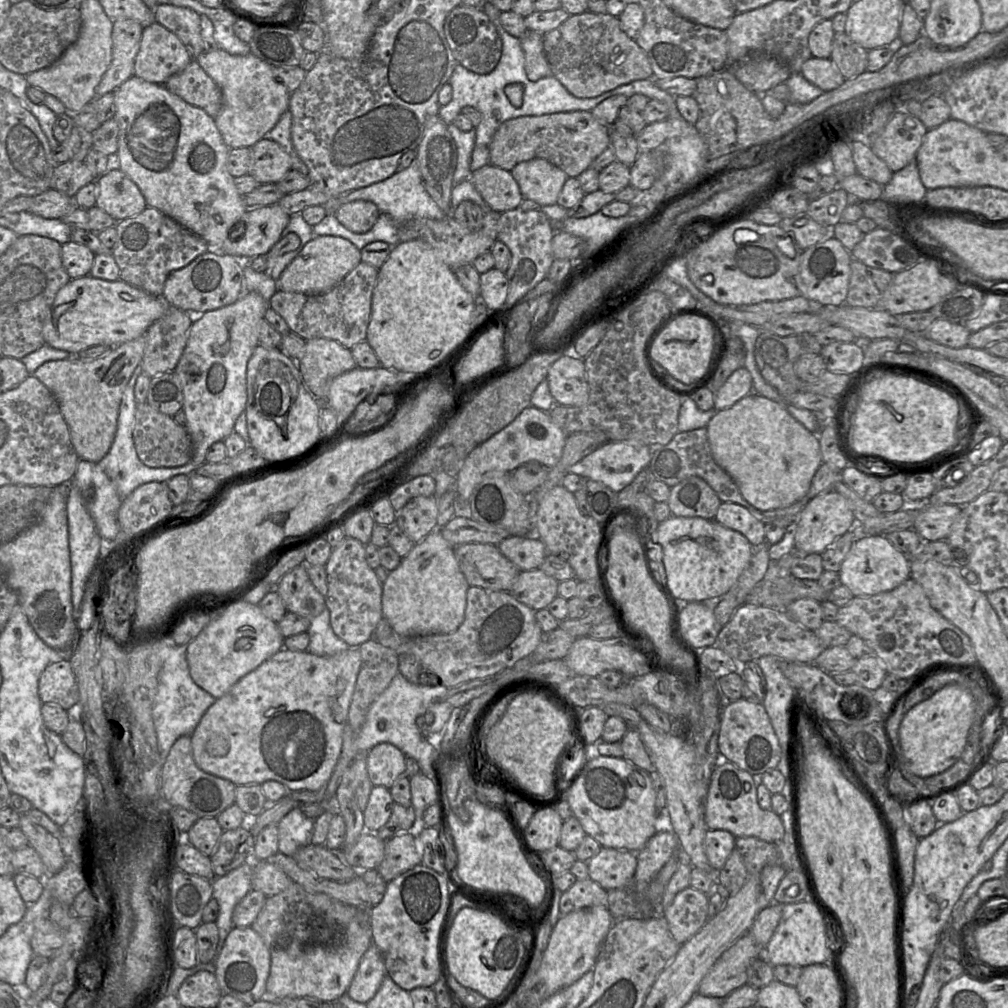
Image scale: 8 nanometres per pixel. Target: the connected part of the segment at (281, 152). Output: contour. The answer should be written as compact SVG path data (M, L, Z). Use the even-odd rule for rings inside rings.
M263 138L251 147L250 175L259 184L276 184L291 169L290 156L276 141Z

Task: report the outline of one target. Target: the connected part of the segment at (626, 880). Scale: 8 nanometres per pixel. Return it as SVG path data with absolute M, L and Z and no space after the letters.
M601 847L588 864L589 878L605 890L629 887L637 868L637 854L628 850Z

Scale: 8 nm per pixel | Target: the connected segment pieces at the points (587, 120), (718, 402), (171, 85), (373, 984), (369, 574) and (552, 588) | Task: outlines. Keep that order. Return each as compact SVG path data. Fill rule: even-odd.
M571 111L541 116L521 116L502 123L490 143L490 164L511 171L518 163L543 158L562 169L568 177L578 176L610 145L610 127L601 124L591 111Z
M741 367L735 370L723 386L715 392L714 410L729 408L752 391L752 376L745 367Z
M196 59L164 83L166 89L215 118L222 107L222 92Z
M372 943L360 959L346 993L357 1002L367 1003L374 997L386 975L383 956L378 947Z
M346 537L332 550L325 569L328 584L325 603L330 612L331 627L349 647L358 648L372 639L376 626L383 618L382 584L366 562L365 545L354 538Z
M541 569L521 571L509 593L519 602L538 611L547 608L558 596L559 583Z

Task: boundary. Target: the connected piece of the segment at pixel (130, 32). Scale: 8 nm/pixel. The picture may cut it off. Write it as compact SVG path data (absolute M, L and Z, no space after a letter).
M129 18L113 21L112 60L96 88L96 97L113 92L134 75L143 28L139 22Z

